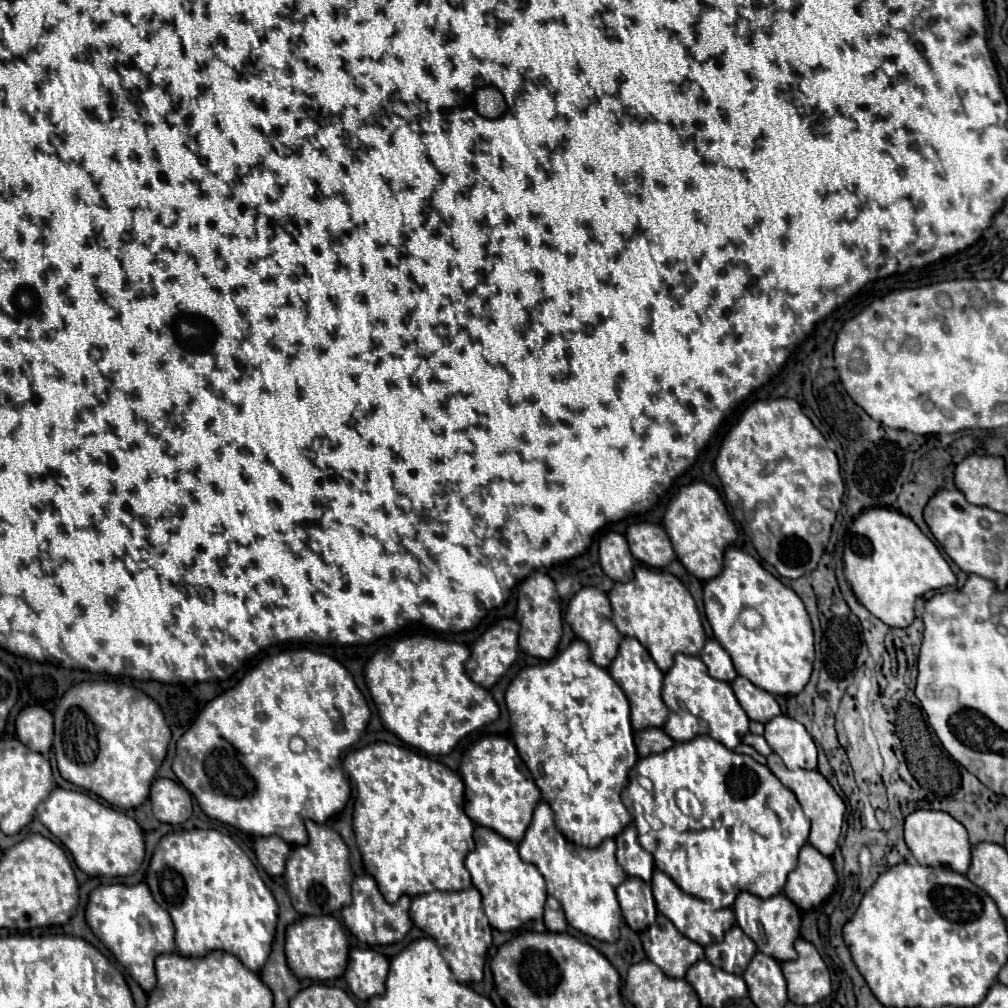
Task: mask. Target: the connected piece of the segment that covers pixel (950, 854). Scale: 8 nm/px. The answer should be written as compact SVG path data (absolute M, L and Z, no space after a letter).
M916 810L906 818L904 824L906 832L906 846L914 860L922 866L948 866L952 872L966 874L970 868L970 840L966 828L948 816L946 812L936 810Z

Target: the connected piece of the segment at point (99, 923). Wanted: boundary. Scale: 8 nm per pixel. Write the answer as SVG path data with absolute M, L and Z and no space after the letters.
M144 882L136 886L110 884L92 890L86 906L86 922L94 936L114 954L114 958L128 970L144 992L156 986L154 960L160 954L174 952L174 928L168 912L160 908Z

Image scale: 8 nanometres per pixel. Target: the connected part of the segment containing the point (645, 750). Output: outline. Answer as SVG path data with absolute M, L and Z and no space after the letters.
M646 728L634 734L634 744L638 750L638 756L648 756L648 754L658 754L674 746L674 740L662 730L662 728Z

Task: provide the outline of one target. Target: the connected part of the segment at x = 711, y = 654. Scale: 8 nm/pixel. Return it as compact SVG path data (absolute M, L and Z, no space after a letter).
M708 640L706 646L700 652L700 660L706 664L708 674L716 680L722 682L732 682L738 674L734 670L732 658L728 656L728 652L716 642L716 640Z

